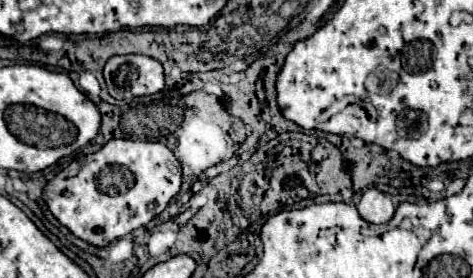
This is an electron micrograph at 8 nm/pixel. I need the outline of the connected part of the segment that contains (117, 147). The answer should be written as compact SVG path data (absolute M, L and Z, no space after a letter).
M112 139L98 153L76 159L66 169L62 169L52 181L48 181L42 197L48 203L52 215L62 225L66 225L76 237L96 247L104 247L114 239L128 235L130 231L150 223L156 215L160 215L170 203L170 199L180 191L180 183L182 183L180 161L164 143Z

